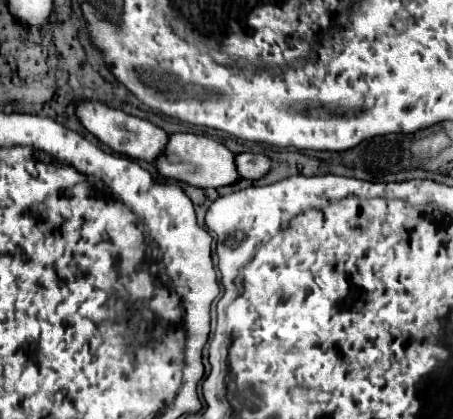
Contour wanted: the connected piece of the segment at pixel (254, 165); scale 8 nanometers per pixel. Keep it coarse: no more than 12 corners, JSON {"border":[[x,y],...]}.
{"border":[[240,153],[236,167],[244,179],[262,179],[272,169],[266,155]]}

